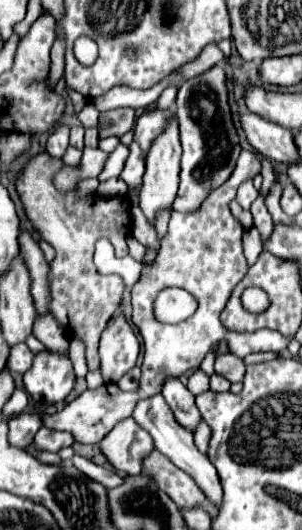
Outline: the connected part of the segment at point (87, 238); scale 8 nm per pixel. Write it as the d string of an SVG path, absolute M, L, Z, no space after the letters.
M47 153L37 155L21 171L17 179L17 193L23 201L25 213L31 219L33 227L41 233L55 249L55 259L51 261L51 313L55 315L59 327L85 345L85 357L89 371L99 367L99 335L107 325L107 319L117 311L125 283L117 275L99 275L93 265L93 247L95 241L107 237L119 257L125 257L127 251L127 231L131 227L131 209L127 197L101 197L101 195L79 195L77 185L67 193L59 191L53 183L55 175L65 167L61 159L51 159Z

